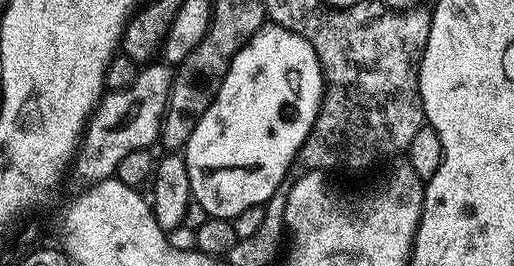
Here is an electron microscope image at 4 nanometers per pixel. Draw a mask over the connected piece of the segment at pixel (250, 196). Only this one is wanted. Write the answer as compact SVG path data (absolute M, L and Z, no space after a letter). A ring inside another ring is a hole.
M265 24L264 28L259 29L248 40L248 44L242 47L242 51L238 51L238 55L234 55L234 59L230 63L230 71L226 71L226 79L222 79L222 87L218 91L214 103L210 103L206 115L202 115L202 119L198 119L198 127L194 127L194 135L190 135L188 147L182 153L184 162L188 165L192 199L202 203L202 207L206 207L209 217L231 219L237 217L242 211L246 211L246 207L264 205L271 197L277 196L278 190L276 188L284 181L284 165L294 161L294 151L299 150L300 142L306 139L309 128L318 115L320 100L324 97L324 83L324 72L320 70L320 60L314 47L310 47L310 43L305 37L292 33L288 29L283 29L281 25Z

